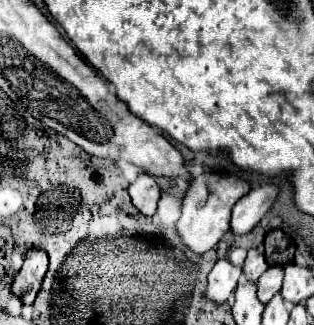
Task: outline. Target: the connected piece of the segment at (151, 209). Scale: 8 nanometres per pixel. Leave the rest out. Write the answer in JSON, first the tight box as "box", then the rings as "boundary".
{"box":[128,174,160,216],"boundary":[[[140,174],[130,186],[128,194],[132,198],[132,204],[146,216],[152,216],[156,212],[156,202],[160,196],[160,186],[156,184],[154,176],[150,174]]]}

